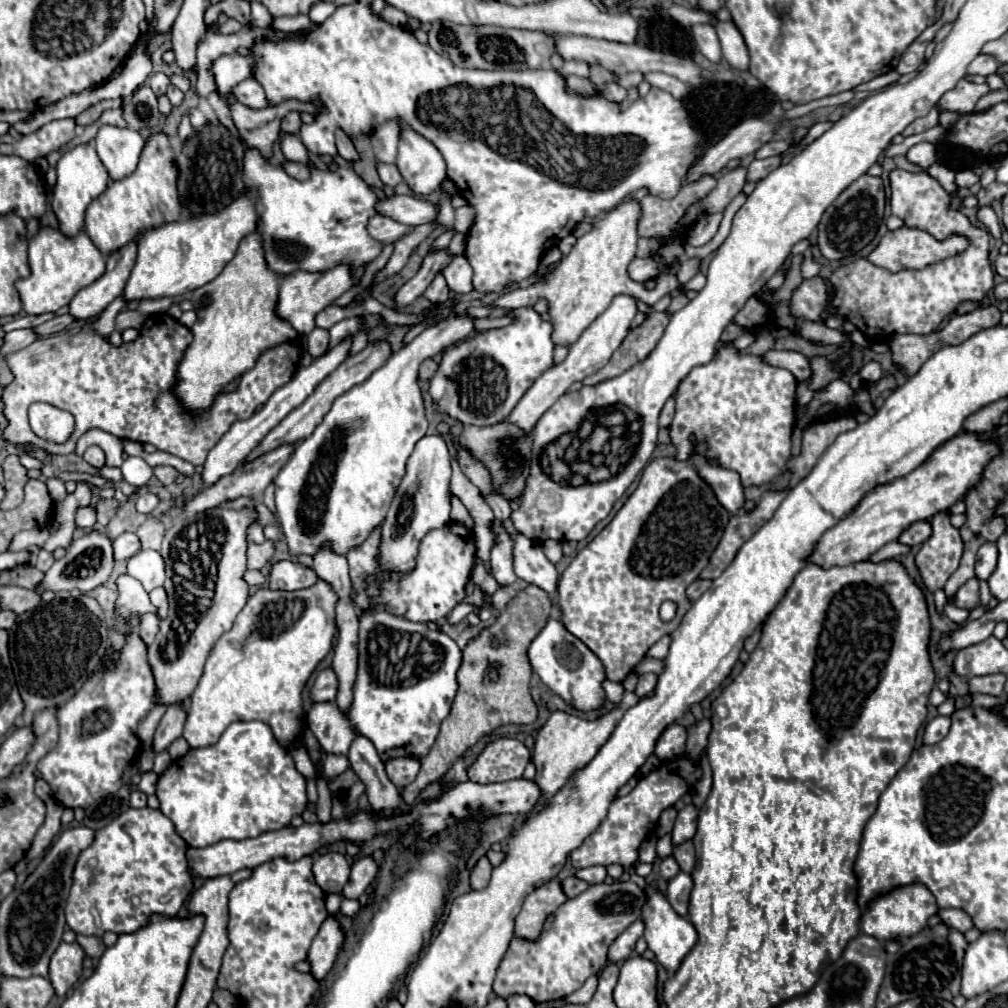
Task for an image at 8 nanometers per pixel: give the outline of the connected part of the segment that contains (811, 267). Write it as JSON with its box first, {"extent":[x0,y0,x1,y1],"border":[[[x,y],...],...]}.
{"extent":[802,258,822,278],"border":[[[806,258],[804,264],[802,264],[802,276],[804,278],[814,278],[814,276],[820,274],[820,270],[822,270],[822,266],[816,258]]]}

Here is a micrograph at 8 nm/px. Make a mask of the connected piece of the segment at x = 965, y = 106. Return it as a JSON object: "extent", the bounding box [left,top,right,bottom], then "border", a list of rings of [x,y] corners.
{"extent":[938,80,990,114],"border":[[[960,80],[950,92],[946,92],[940,98],[938,106],[950,108],[954,112],[966,112],[968,114],[968,112],[972,112],[974,104],[988,92],[990,92],[990,88],[986,84],[972,84],[972,82]]]}

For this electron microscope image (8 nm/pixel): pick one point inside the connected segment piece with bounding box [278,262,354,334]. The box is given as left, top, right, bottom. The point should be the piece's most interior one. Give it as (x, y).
(303, 294)

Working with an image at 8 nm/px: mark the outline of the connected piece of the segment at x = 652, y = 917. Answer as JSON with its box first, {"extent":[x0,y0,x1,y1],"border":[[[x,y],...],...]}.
{"extent":[642,882,698,972],"border":[[[648,882],[646,888],[644,888],[644,894],[646,894],[646,902],[642,906],[644,940],[648,942],[648,948],[656,954],[656,960],[668,972],[674,972],[674,968],[678,968],[678,964],[684,960],[686,952],[690,952],[690,948],[696,944],[696,940],[698,940],[696,928],[684,916],[680,916],[678,912],[674,912],[674,908],[666,900],[666,896],[658,890],[656,882]]]}

